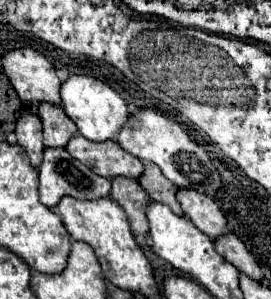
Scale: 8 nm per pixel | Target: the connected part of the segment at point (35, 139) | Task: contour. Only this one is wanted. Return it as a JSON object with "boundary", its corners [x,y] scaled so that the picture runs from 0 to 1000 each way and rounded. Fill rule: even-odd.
{"boundary":[[[96,378],[59,405],[59,465],[66,478],[89,492],[89,505],[111,525],[111,545],[125,559],[140,559],[155,545],[155,405],[140,398],[140,385]]]}

